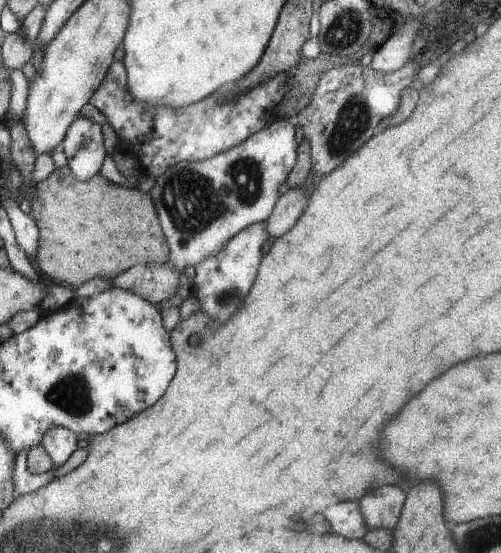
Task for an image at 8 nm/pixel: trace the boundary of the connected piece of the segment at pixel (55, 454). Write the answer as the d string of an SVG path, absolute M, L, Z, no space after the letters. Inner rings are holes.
M51 426L43 433L40 445L46 448L54 466L61 466L76 449L77 435L63 426Z

